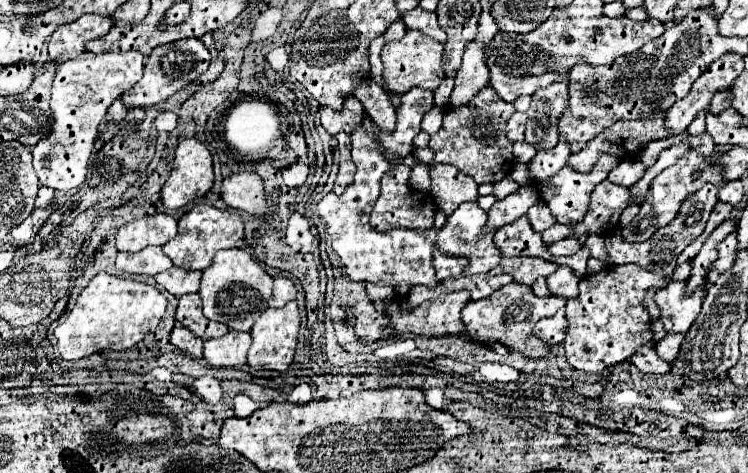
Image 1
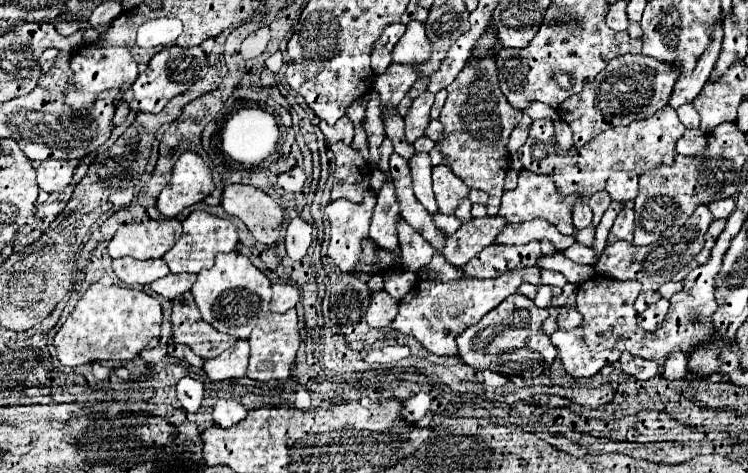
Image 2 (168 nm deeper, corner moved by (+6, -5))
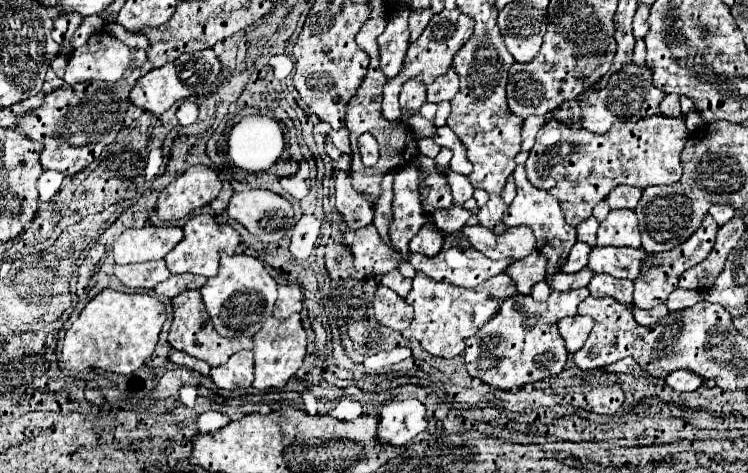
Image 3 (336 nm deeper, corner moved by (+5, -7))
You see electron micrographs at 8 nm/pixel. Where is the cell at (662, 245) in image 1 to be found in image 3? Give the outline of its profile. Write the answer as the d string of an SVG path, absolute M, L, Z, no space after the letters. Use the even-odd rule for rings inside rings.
M706 215L704 223L696 231L696 235L692 235L686 243L682 243L680 247L676 247L672 251L658 253L656 259L660 259L660 263L656 263L656 269L648 267L648 271L644 271L644 279L636 279L636 283L634 283L634 305L640 309L652 309L660 303L666 303L668 295L678 287L680 275L686 269L702 263L708 257L708 253L714 247L714 241L716 241L716 231L718 231L718 223L712 219L712 215Z

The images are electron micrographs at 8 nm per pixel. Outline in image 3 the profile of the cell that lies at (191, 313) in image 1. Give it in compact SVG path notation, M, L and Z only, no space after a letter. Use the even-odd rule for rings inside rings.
M184 291L178 297L172 299L172 307L174 307L174 321L168 333L168 341L172 345L172 349L184 351L196 359L206 361L210 367L216 365L224 365L236 351L240 349L252 349L252 337L220 337L216 333L216 329L212 327L210 315L204 307L202 295L200 291Z

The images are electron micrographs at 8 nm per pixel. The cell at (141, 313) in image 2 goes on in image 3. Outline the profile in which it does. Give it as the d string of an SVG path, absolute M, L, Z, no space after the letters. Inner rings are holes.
M104 289L98 293L72 323L64 337L62 359L66 369L104 369L120 375L138 371L154 353L164 325L164 303L146 293L120 293Z

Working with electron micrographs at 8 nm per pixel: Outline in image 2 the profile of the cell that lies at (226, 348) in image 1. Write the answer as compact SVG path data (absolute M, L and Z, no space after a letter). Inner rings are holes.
M239 339L233 347L225 349L221 355L213 359L205 359L205 373L211 381L225 381L225 379L239 379L245 375L249 357L249 343Z

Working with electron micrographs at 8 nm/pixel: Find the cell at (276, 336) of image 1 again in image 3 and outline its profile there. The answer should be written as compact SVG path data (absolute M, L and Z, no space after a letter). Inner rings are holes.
M300 313L292 315L290 319L276 319L270 317L262 329L254 335L254 383L252 387L256 389L270 389L270 387L278 387L282 389L288 379L302 367L306 355L306 333L304 327L300 323Z

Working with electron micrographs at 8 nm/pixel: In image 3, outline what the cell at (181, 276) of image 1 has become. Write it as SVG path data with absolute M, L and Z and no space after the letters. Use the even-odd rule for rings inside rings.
M184 273L184 275L170 275L166 281L158 283L154 287L154 291L158 295L164 295L164 297L170 297L174 299L176 295L180 295L182 291L186 289L200 289L204 287L208 279L206 277L200 277L200 275L192 275L192 273Z

